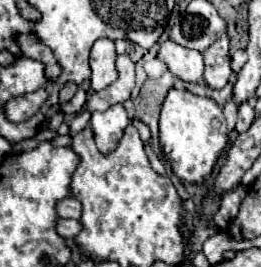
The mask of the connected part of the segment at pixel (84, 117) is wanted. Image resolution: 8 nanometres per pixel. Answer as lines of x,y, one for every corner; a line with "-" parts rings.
83,109
81,113
77,113
77,115
73,117
73,121
69,123
69,135
79,133
79,131
89,123
89,117
91,117
91,113
89,113
87,109

